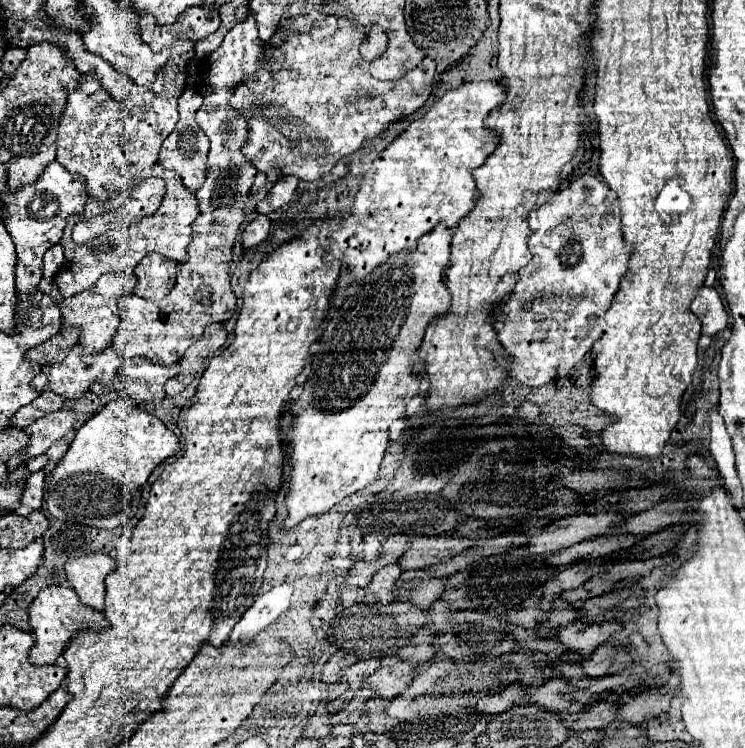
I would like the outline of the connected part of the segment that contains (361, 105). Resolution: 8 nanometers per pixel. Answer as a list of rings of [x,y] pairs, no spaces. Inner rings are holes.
[[[326,17],[326,21],[324,21],[322,25],[314,23],[314,27],[312,27],[308,33],[292,33],[292,35],[288,35],[286,45],[278,47],[278,51],[284,51],[284,53],[286,53],[286,63],[284,63],[282,69],[276,73],[276,79],[274,79],[274,77],[270,75],[270,71],[268,71],[268,59],[270,59],[270,57],[264,55],[260,69],[248,79],[248,83],[242,83],[240,87],[236,87],[234,95],[230,97],[230,105],[232,105],[234,109],[238,109],[242,115],[246,115],[246,117],[248,117],[248,123],[250,123],[248,143],[246,143],[246,147],[242,149],[242,155],[246,155],[246,159],[252,161],[258,171],[266,173],[268,181],[274,183],[274,181],[278,181],[280,177],[286,177],[286,175],[294,175],[294,177],[298,177],[298,179],[302,179],[302,181],[316,181],[316,179],[320,179],[322,175],[330,173],[330,169],[336,165],[338,159],[342,159],[344,155],[354,153],[356,149],[360,149],[360,145],[362,145],[366,139],[374,139],[380,131],[384,131],[390,123],[398,121],[400,117],[412,115],[412,113],[414,113],[416,109],[420,109],[420,107],[426,103],[426,99],[430,97],[430,93],[432,93],[432,81],[434,81],[434,71],[436,71],[434,59],[426,57],[426,59],[422,61],[422,65],[418,65],[416,69],[408,71],[402,79],[396,79],[396,81],[378,81],[378,79],[374,79],[374,77],[370,75],[370,69],[368,69],[370,63],[368,63],[366,59],[362,59],[362,55],[360,55],[360,51],[358,51],[362,39],[364,39],[362,29],[354,27],[354,23],[352,23],[350,19],[344,19],[344,17]]]

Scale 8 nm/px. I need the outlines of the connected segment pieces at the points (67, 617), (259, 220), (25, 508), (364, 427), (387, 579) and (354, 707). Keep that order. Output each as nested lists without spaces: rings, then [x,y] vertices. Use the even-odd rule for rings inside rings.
[[[64,585],[58,587],[46,587],[38,593],[38,597],[30,605],[30,625],[34,627],[36,645],[30,651],[30,663],[32,665],[56,665],[56,659],[64,653],[64,647],[68,647],[70,639],[78,635],[78,631],[92,629],[92,631],[104,631],[110,623],[108,619],[90,609],[84,607],[78,599],[78,595]]]
[[[258,215],[252,223],[246,225],[242,233],[242,249],[260,245],[268,237],[268,229],[270,229],[270,219],[266,215]]]
[[[36,471],[28,477],[20,505],[14,509],[14,513],[26,517],[30,511],[40,509],[42,507],[42,489],[44,489],[44,471]]]
[[[438,223],[434,231],[422,235],[412,253],[390,255],[386,263],[376,267],[366,279],[362,279],[340,307],[340,315],[328,321],[322,333],[322,351],[312,357],[310,373],[304,381],[302,395],[292,405],[292,427],[286,431],[290,443],[290,489],[284,499],[288,517],[284,529],[296,527],[300,521],[312,515],[330,511],[344,497],[364,489],[378,475],[380,461],[388,449],[388,427],[396,419],[404,419],[404,395],[408,387],[408,375],[420,371],[418,349],[422,345],[428,323],[434,317],[446,315],[450,309],[450,291],[442,283],[442,273],[450,258],[452,231]]]
[[[394,563],[378,571],[372,579],[372,583],[366,587],[366,605],[378,605],[378,603],[394,603],[396,601],[396,591],[394,585],[400,579],[402,569]]]
[[[359,689],[357,691],[358,696],[354,698],[345,709],[332,715],[330,721],[337,724],[355,724],[357,719],[362,715],[364,710],[364,702],[368,699],[377,697],[373,690],[369,690],[369,694],[366,689]]]

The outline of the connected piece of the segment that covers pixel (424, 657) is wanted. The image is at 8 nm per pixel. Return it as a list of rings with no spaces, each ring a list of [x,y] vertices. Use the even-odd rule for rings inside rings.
[[[422,643],[422,645],[408,645],[408,647],[402,647],[398,651],[398,657],[402,661],[410,661],[410,663],[426,663],[430,661],[432,657],[436,655],[436,647],[434,643]]]

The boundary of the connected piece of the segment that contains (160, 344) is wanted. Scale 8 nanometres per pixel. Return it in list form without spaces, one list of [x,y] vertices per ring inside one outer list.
[[[218,179],[220,191],[200,191],[200,219],[204,227],[216,227],[204,237],[194,237],[190,257],[178,265],[178,281],[174,289],[162,299],[142,307],[146,303],[136,295],[122,299],[120,323],[112,339],[112,347],[124,357],[144,357],[156,365],[174,365],[182,359],[184,351],[202,337],[204,327],[210,323],[224,323],[236,311],[236,295],[230,289],[230,261],[232,245],[237,238],[240,223],[244,221],[246,199],[252,189],[252,179]]]

